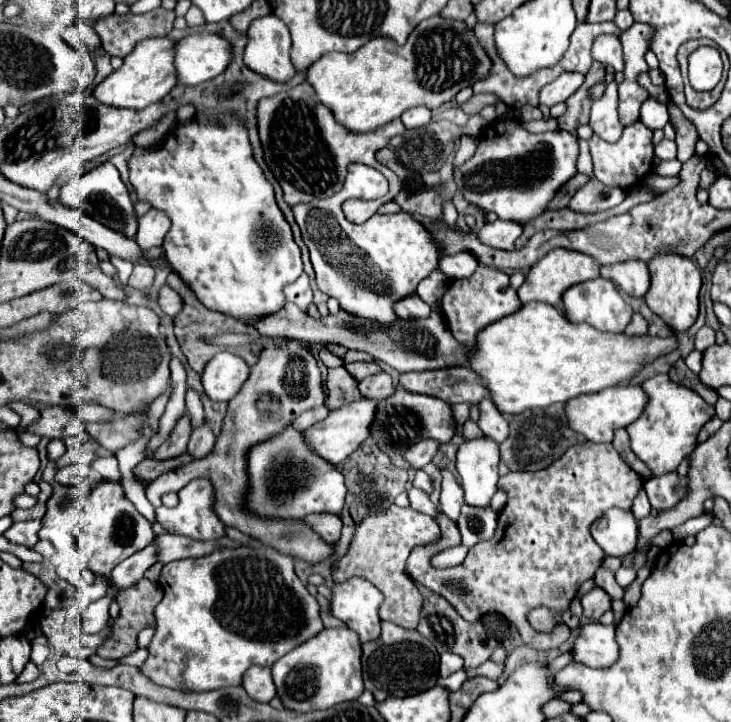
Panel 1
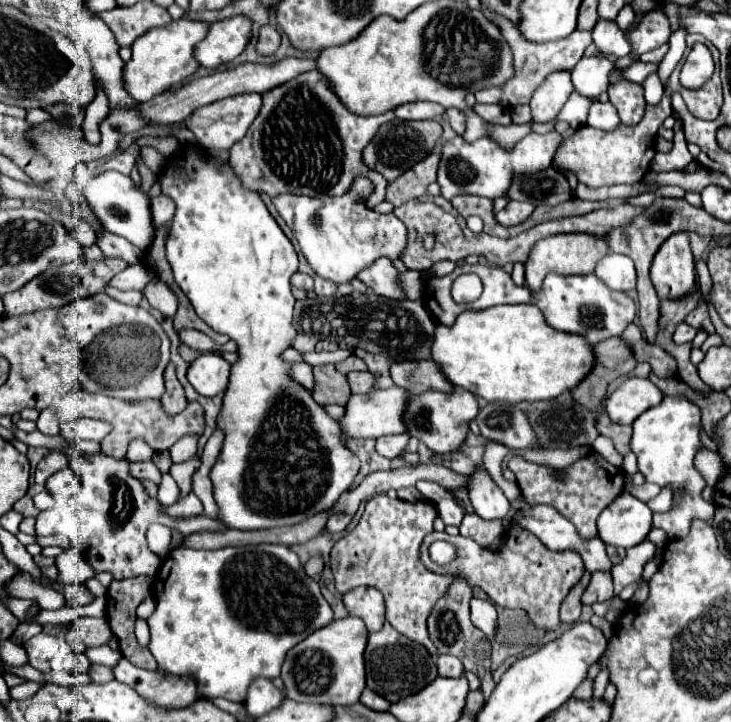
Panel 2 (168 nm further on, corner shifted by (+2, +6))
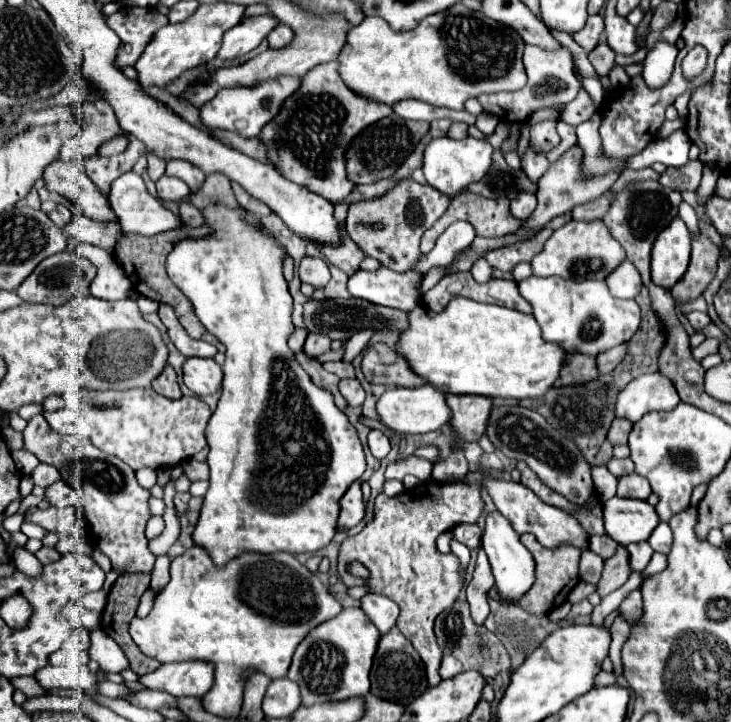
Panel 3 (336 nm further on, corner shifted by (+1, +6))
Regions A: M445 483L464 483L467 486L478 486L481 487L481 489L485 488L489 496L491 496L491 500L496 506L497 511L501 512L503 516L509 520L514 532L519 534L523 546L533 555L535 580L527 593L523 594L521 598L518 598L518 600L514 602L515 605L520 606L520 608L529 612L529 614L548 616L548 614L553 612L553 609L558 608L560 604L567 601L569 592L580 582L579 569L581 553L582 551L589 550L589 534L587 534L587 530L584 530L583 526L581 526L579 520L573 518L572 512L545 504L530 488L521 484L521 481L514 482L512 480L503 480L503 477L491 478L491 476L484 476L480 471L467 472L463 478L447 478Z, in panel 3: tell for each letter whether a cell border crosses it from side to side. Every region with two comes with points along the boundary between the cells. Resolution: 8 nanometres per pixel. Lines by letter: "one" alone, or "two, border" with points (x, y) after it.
A: two, border (520, 537), (529, 532), (545, 547), (553, 548), (573, 545), (581, 551)

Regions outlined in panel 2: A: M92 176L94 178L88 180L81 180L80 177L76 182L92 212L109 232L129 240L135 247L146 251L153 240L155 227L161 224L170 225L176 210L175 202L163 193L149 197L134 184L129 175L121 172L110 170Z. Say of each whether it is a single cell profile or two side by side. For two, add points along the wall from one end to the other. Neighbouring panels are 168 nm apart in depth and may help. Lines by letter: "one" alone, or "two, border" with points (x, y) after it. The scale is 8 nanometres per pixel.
A: two, border (151, 197), (150, 208), (154, 227)

